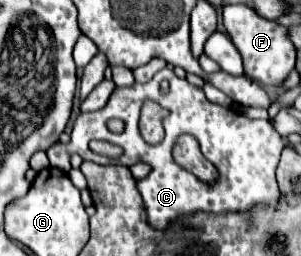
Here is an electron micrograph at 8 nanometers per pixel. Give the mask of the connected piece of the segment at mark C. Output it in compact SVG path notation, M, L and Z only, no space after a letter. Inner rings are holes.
M169 67L161 69L149 83L133 83L129 87L117 87L113 91L113 95L109 97L107 105L99 111L91 111L91 113L81 113L77 119L75 119L75 125L73 125L73 133L71 133L71 141L67 145L53 145L47 155L49 155L49 161L53 167L59 167L61 171L69 171L69 157L73 153L81 155L85 161L89 161L89 157L97 163L103 163L103 157L101 155L93 155L89 153L89 143L97 139L97 141L109 141L117 147L123 149L123 153L109 161L109 163L119 163L119 165L135 165L135 163L147 163L151 165L151 173L141 179L137 183L139 187L139 193L143 197L143 203L145 203L145 211L147 211L147 219L153 227L157 229L165 229L169 227L169 223L173 219L179 219L183 215L193 215L195 211L213 211L213 213L225 213L225 211L247 211L251 209L255 203L275 203L279 199L279 189L277 189L277 179L275 179L275 167L277 167L277 161L279 161L279 155L281 155L281 149L283 149L283 143L281 143L281 137L279 133L273 129L273 125L269 121L251 121L243 115L239 115L239 111L233 111L231 107L221 107L221 105L215 105L211 101L207 101L207 97L203 95L203 91L195 85L191 85L187 79L179 79ZM167 79L169 81L169 91L163 93L161 91L161 81ZM145 99L153 99L157 101L159 105L163 105L165 109L171 111L171 115L167 119L163 119L165 123L165 139L157 145L147 145L147 141L139 135L139 111L141 111L141 105ZM109 119L121 119L125 123L125 131L121 135L115 135L115 133L109 133L107 131L107 121ZM183 133L191 133L193 137L199 139L201 143L201 151L203 155L217 167L217 181L213 185L207 185L203 183L201 179L197 179L193 173L181 169L173 157L171 157L171 149L173 149L173 143L179 135Z

